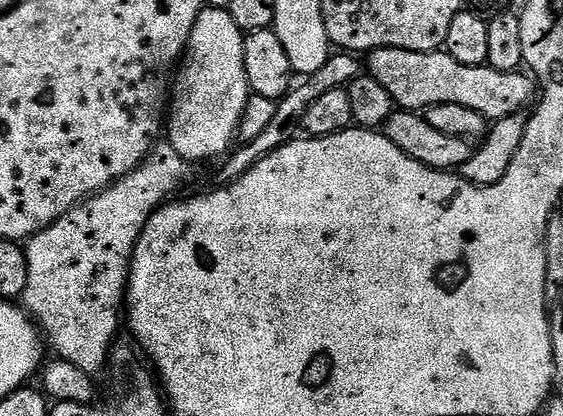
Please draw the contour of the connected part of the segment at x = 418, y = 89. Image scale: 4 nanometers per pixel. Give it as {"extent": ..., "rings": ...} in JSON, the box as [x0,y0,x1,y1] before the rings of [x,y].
{"extent":[367,48,535,122],"rings":[[[376,48],[368,53],[367,72],[383,85],[398,109],[416,113],[440,104],[454,104],[483,114],[486,121],[496,122],[528,109],[529,99],[535,96],[534,81],[524,71],[500,72],[483,64],[463,66],[444,50],[412,52]]]}

